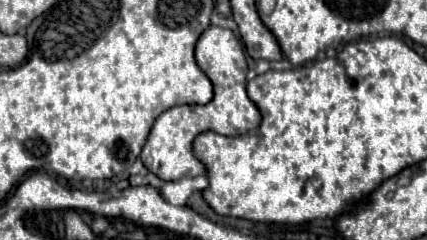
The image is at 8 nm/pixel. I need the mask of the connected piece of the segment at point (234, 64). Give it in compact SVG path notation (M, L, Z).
M207 27L195 47L195 59L201 71L211 79L215 97L207 105L177 105L161 113L147 137L141 151L143 165L163 181L179 181L183 177L199 177L207 173L207 167L193 153L193 139L203 131L215 131L221 135L245 135L259 127L261 113L257 105L247 97L247 61L245 51L233 31L223 27Z

